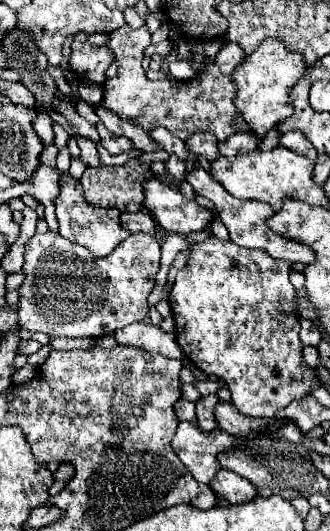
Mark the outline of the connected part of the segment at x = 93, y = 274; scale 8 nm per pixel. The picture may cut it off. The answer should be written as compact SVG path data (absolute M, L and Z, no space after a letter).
M45 232L35 234L25 248L25 280L19 286L19 326L45 332L51 338L99 338L149 314L147 296L155 286L161 244L151 234L131 234L107 258L91 256L83 246Z

